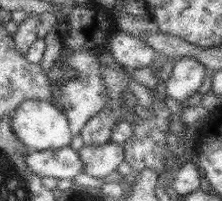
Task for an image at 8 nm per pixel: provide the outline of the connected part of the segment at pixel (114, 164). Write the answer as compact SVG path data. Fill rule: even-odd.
M113 141L83 146L77 152L83 161L83 172L92 177L106 178L125 160L123 144Z

